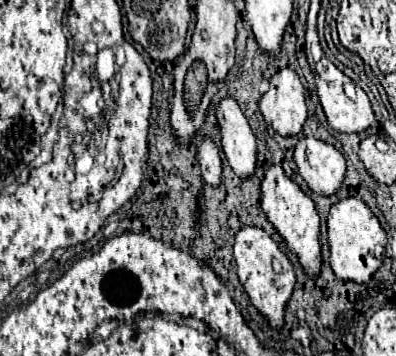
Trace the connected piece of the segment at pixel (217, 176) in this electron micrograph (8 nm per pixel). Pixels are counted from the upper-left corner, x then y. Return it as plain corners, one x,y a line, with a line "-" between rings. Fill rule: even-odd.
203,136
203,140
197,144
197,162
201,166
203,180
211,186
217,186
221,182
221,158
209,136

